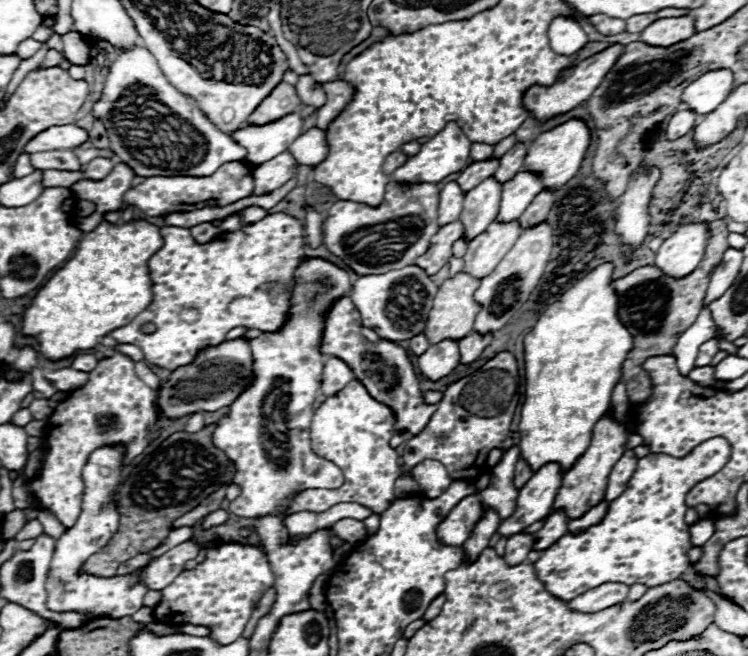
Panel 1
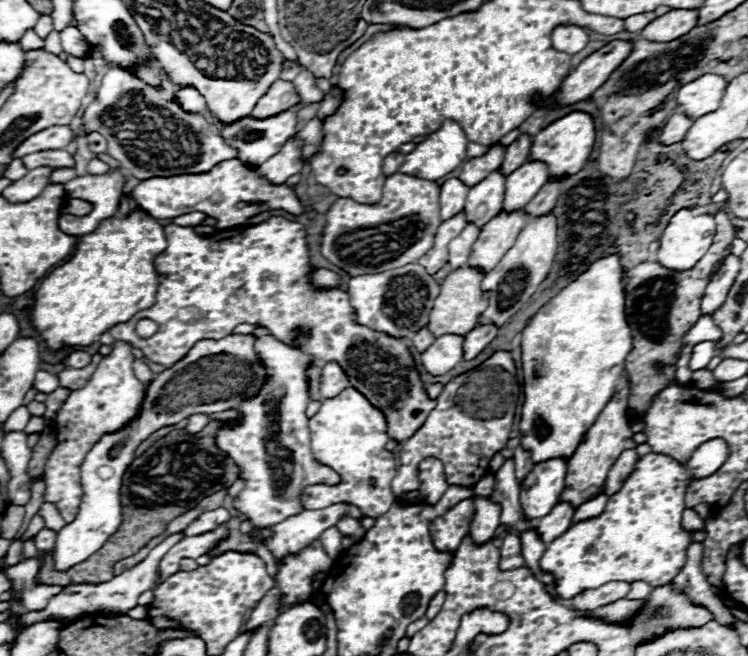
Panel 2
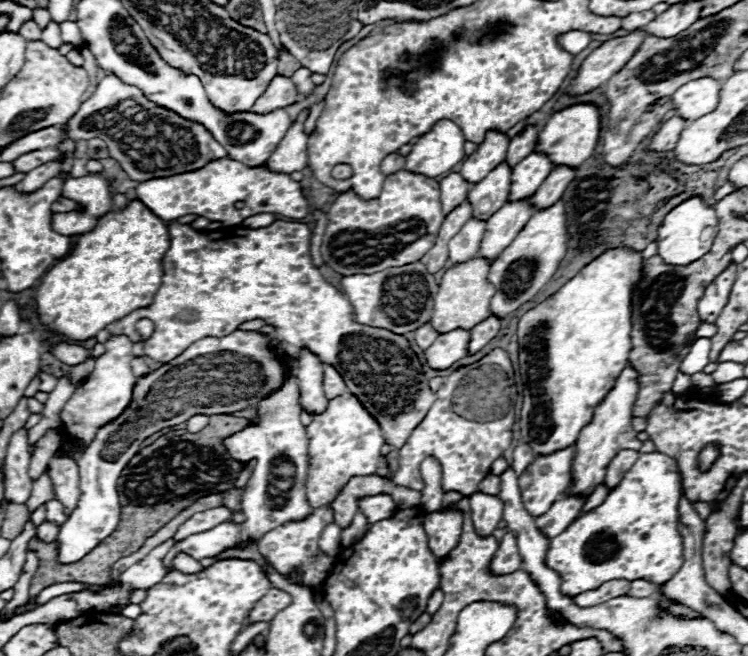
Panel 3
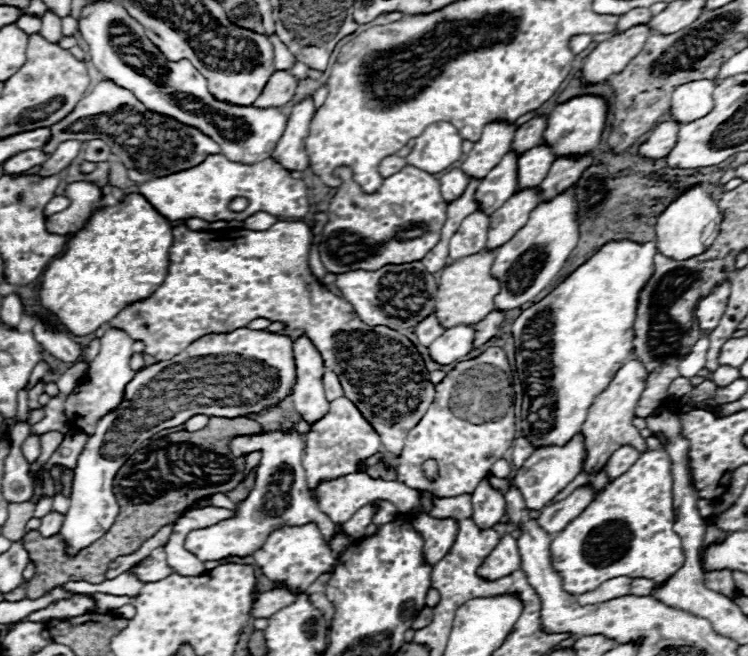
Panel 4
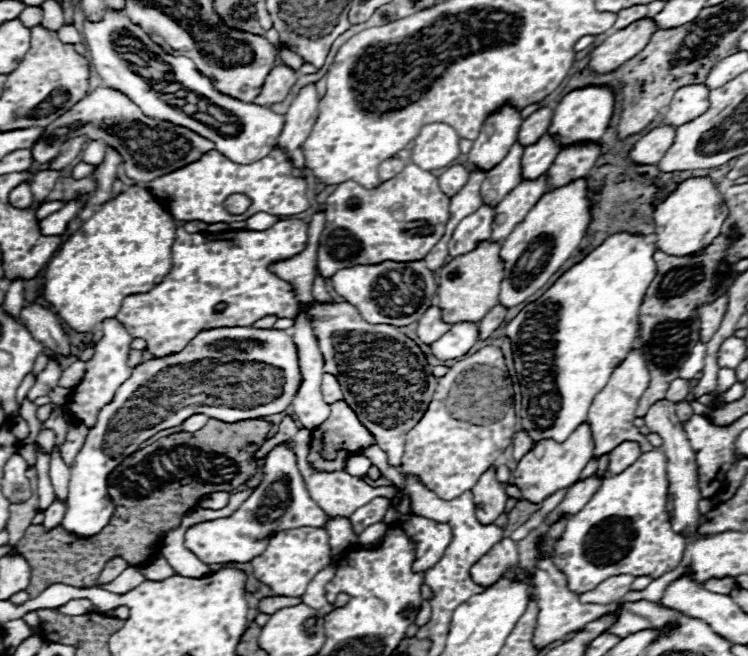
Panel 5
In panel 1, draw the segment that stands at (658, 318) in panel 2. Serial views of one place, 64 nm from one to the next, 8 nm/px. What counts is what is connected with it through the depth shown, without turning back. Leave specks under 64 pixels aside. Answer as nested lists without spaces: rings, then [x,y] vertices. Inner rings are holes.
[[[722,220],[710,222],[710,242],[706,244],[706,254],[698,268],[686,278],[674,280],[662,274],[656,266],[644,266],[614,282],[614,292],[618,296],[618,318],[634,336],[634,348],[626,356],[622,364],[622,380],[626,382],[626,392],[632,404],[644,402],[652,392],[650,376],[642,370],[642,362],[650,356],[666,356],[672,354],[678,336],[694,324],[702,310],[704,294],[710,282],[710,276],[718,262],[722,260],[722,252],[728,248],[728,228]]]

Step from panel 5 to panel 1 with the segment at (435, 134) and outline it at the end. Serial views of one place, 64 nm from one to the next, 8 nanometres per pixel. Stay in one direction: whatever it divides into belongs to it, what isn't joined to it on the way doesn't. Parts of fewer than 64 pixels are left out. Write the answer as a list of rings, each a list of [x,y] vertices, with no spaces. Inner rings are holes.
[[[448,122],[442,132],[438,132],[426,144],[422,144],[422,148],[420,148],[420,152],[416,156],[408,158],[402,168],[394,170],[392,180],[402,182],[402,184],[404,182],[410,182],[410,184],[420,184],[420,182],[436,184],[436,182],[440,182],[442,178],[446,178],[446,176],[450,176],[454,172],[462,172],[470,164],[470,146],[472,146],[472,142],[456,126],[456,122]]]

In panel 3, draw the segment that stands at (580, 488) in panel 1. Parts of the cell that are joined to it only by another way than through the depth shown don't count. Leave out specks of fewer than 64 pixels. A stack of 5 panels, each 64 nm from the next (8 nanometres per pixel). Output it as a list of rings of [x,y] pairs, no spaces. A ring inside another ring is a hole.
[[[626,366],[626,370],[622,370],[622,374],[618,376],[616,386],[602,400],[602,406],[596,408],[594,420],[586,426],[586,430],[580,432],[576,442],[578,454],[574,456],[574,478],[572,478],[572,484],[566,488],[566,496],[574,496],[574,494],[590,496],[594,488],[604,482],[606,468],[612,462],[614,454],[618,454],[618,450],[624,450],[624,448],[638,450],[642,446],[642,442],[636,438],[638,432],[632,428],[632,404],[638,392],[636,376],[638,372],[632,366]]]

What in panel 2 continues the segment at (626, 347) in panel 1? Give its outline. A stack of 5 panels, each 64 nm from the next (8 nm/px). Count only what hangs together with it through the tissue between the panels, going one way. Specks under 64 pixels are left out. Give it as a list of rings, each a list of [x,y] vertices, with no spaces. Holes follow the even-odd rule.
[[[608,256],[602,258],[598,262],[594,262],[582,276],[578,276],[570,286],[566,286],[558,296],[554,296],[546,306],[542,306],[542,310],[528,322],[528,326],[522,330],[522,370],[524,370],[524,406],[522,406],[522,418],[520,418],[520,434],[522,434],[522,442],[520,446],[524,450],[530,452],[530,458],[534,464],[542,462],[542,460],[550,460],[550,458],[566,458],[570,460],[572,454],[576,452],[576,448],[580,446],[582,438],[586,436],[586,430],[590,430],[590,426],[596,422],[598,414],[602,412],[602,408],[606,406],[606,402],[614,396],[616,388],[620,386],[618,380],[624,374],[624,360],[628,356],[628,352],[632,350],[632,334],[630,334],[630,326],[626,322],[624,316],[624,288],[622,288],[622,268],[618,262],[618,256]]]

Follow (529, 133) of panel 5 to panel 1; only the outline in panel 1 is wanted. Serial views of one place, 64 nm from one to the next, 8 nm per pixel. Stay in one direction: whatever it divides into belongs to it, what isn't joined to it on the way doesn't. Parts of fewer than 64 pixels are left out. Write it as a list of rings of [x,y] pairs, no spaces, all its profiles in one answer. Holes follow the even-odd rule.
[[[516,142],[514,148],[510,148],[502,158],[500,158],[500,166],[494,172],[494,178],[498,178],[498,182],[508,182],[510,178],[514,178],[514,174],[518,174],[518,170],[524,168],[524,158],[526,158],[526,146]]]

